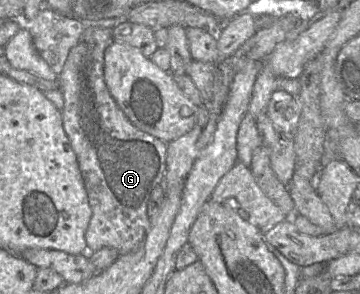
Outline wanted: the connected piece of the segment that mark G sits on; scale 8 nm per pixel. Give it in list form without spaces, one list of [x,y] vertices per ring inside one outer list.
[[[84,28],[78,43],[67,57],[58,82],[64,97],[61,110],[63,129],[75,152],[91,208],[85,232],[87,252],[111,247],[123,255],[139,247],[148,231],[148,201],[152,190],[163,182],[167,144],[134,126],[111,96],[104,80],[104,52],[111,41],[112,29]]]

